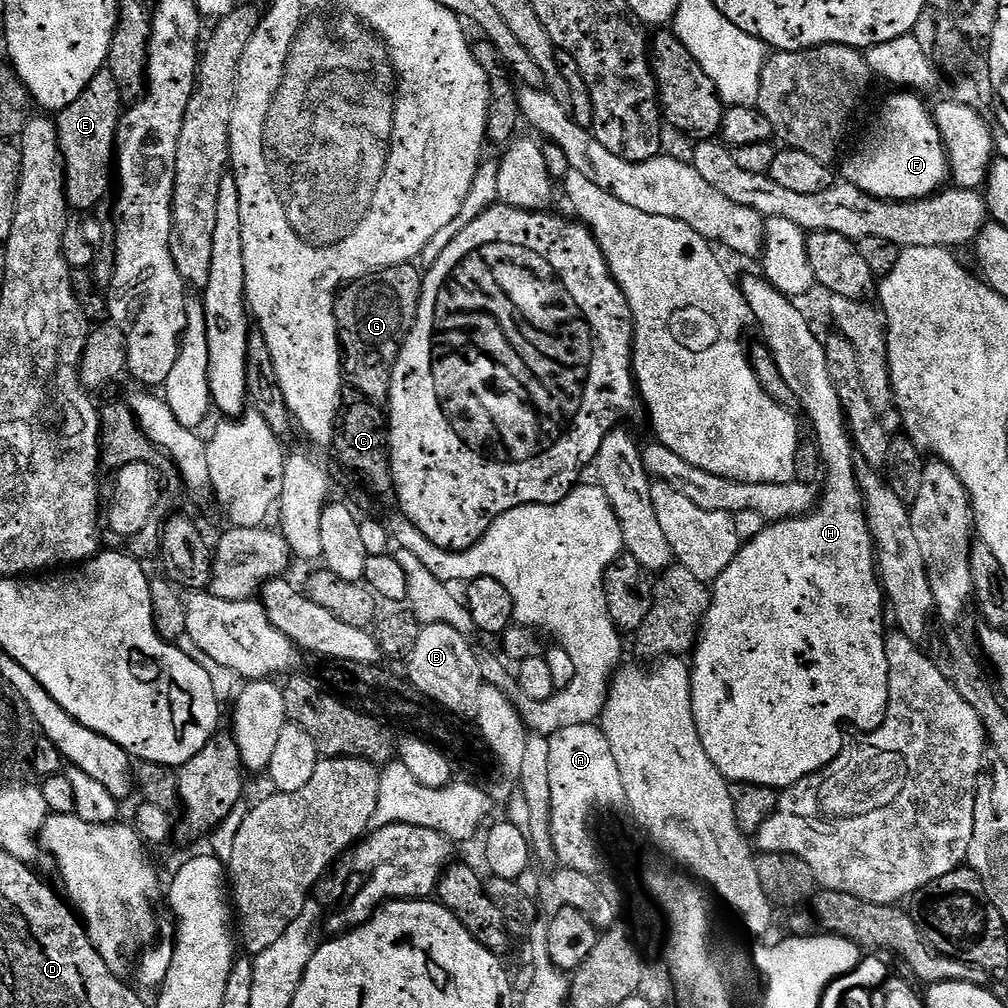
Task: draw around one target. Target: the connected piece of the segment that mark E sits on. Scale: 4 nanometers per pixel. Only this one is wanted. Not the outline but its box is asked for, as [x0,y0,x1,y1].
[55,70,122,214]

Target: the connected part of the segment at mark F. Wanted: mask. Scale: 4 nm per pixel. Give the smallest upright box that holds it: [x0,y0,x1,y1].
[843,90,950,200]

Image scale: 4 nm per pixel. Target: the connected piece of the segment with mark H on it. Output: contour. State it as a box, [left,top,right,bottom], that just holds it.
[690,275,888,790]

